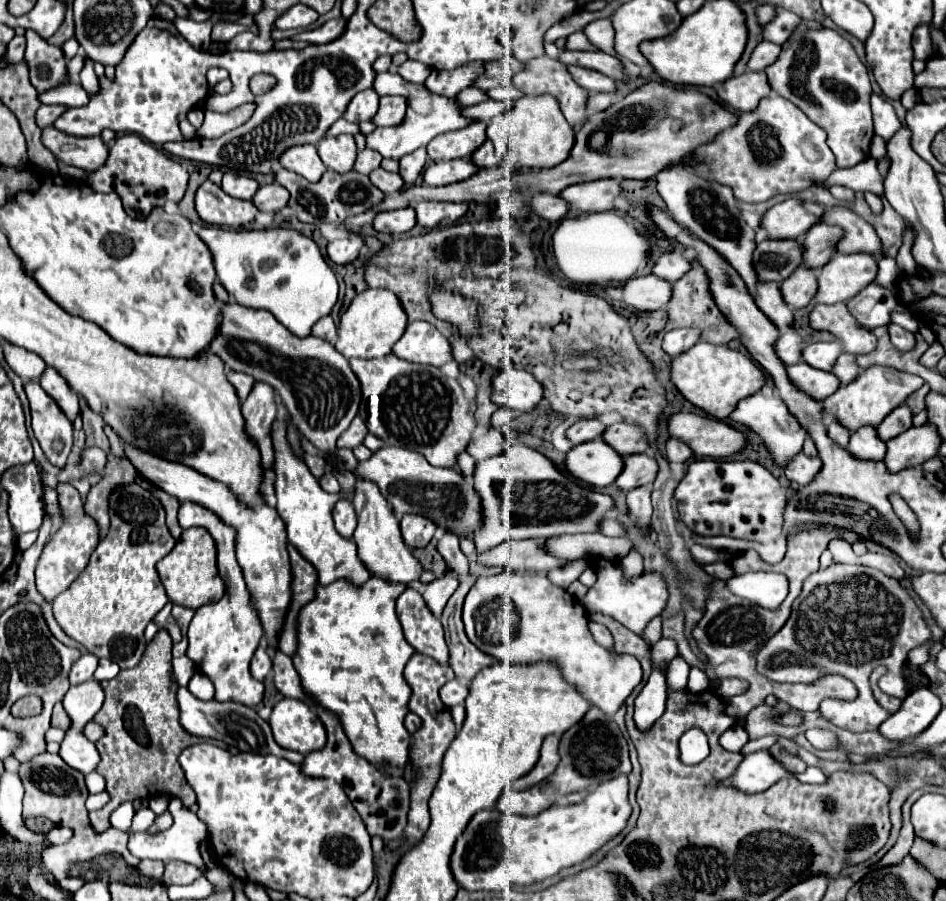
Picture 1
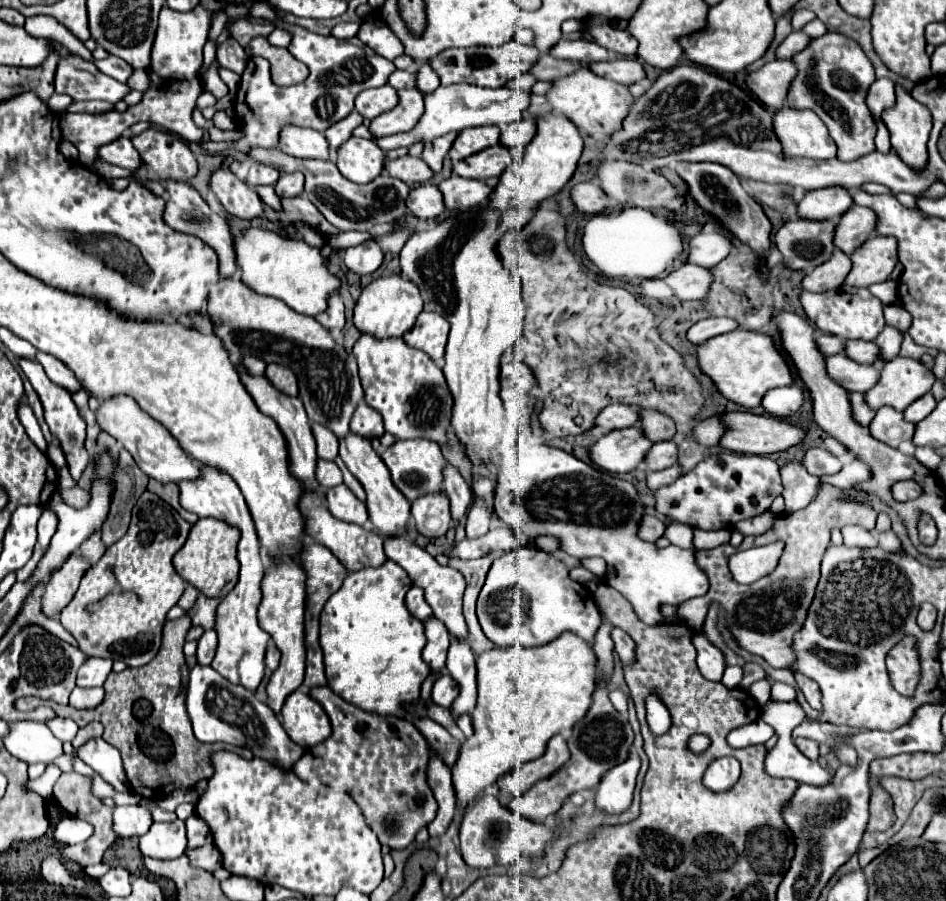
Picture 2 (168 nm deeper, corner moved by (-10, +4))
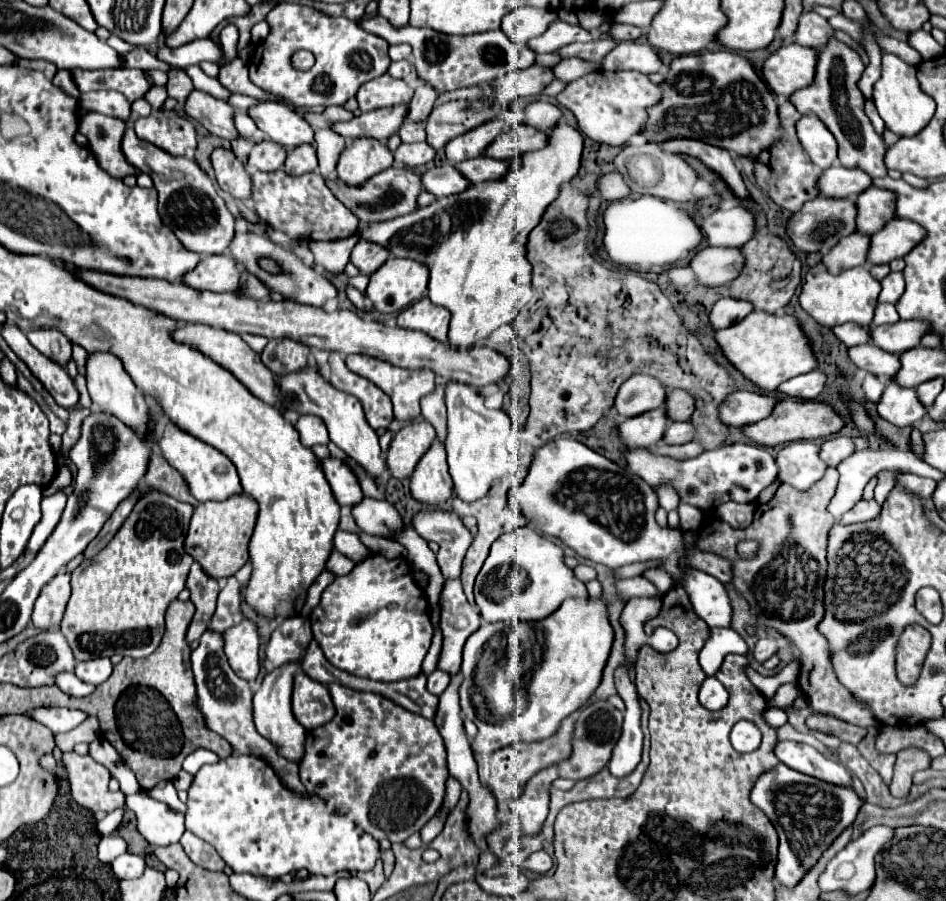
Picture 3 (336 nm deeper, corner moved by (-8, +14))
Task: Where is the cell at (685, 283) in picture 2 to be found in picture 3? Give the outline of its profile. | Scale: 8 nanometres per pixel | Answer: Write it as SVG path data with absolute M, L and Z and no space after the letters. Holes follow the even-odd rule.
M705 247L689 261L689 269L695 273L697 283L707 287L719 287L739 275L743 257L739 249Z

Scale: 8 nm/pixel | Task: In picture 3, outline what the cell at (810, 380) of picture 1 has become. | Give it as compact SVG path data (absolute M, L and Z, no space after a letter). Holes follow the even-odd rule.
M873 343L857 345L849 349L849 359L859 367L869 373L873 373L881 381L889 381L899 371L899 355L887 353Z

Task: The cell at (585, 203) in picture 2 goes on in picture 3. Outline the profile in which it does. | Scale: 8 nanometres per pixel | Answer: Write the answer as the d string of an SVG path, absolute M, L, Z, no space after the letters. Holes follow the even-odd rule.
M613 171L609 175L601 175L597 179L597 191L601 193L601 197L605 201L617 201L617 199L623 199L623 197L631 195L629 187L625 185L623 177L617 171Z

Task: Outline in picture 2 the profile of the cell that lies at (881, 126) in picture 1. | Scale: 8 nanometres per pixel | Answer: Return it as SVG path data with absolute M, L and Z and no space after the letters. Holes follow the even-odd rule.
M875 79L867 93L867 105L873 119L879 119L883 109L895 105L895 85L891 79Z

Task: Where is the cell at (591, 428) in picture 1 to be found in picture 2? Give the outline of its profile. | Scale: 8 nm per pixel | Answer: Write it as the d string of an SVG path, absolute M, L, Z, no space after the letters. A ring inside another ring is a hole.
M625 403L607 405L597 417L597 425L603 425L607 429L623 429L623 427L639 425L639 423L641 423L639 407L637 405L625 405Z

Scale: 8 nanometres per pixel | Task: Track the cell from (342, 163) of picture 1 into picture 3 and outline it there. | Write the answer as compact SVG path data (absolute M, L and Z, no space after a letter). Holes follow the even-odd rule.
M357 137L343 149L337 163L337 175L347 185L361 185L375 173L391 167L391 163L393 153L387 145L371 137Z

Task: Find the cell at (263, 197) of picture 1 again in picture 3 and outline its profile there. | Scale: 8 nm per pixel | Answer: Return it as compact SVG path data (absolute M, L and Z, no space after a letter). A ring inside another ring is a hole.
M299 145L293 151L289 151L287 161L285 161L285 173L301 175L301 173L311 173L317 167L317 157L315 157L315 147L313 145Z

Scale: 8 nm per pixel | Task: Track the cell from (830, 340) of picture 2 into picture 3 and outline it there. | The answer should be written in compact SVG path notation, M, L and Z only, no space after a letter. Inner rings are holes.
M853 323L837 325L837 327L833 327L833 333L835 333L837 339L843 341L847 347L863 345L863 343L869 341L869 329L861 329L859 325L853 325Z

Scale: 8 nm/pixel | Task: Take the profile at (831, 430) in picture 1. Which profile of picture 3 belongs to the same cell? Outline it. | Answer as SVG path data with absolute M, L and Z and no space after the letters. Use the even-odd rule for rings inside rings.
M869 373L869 375L863 379L863 395L865 395L865 399L867 399L869 403L877 403L877 401L881 399L883 389L885 389L885 383L877 381L875 375Z

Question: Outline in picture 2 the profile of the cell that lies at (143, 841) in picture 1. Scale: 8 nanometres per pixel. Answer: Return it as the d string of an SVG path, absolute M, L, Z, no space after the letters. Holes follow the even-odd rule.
M181 819L171 823L153 823L139 841L141 853L153 859L177 859L183 855L185 847L185 823Z

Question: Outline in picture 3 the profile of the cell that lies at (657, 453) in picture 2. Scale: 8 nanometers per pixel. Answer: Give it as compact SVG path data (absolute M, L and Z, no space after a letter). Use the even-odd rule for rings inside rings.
M689 421L671 423L669 429L665 431L663 443L667 443L667 445L683 445L683 443L693 441L693 437L695 437L695 429L693 429L693 425Z

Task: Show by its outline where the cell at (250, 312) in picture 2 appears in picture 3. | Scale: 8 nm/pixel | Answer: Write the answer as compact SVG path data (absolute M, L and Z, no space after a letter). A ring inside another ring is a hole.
M225 253L203 257L197 269L183 277L183 283L199 291L239 293L245 287L245 277L239 273L235 261Z

